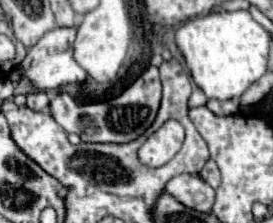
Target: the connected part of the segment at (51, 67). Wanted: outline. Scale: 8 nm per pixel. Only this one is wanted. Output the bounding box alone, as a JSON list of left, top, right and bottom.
[20,27,86,89]

